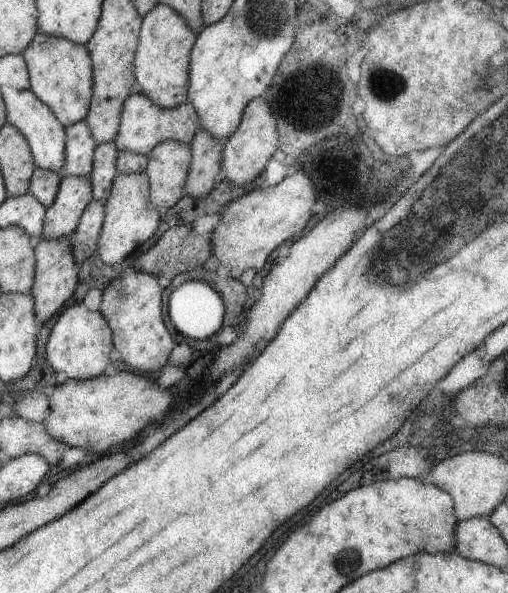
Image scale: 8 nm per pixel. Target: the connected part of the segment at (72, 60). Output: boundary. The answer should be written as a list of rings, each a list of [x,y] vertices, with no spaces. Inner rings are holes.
[[[38,33],[22,56],[29,74],[29,88],[53,112],[61,126],[67,128],[86,120],[93,98],[93,70],[87,46]]]

